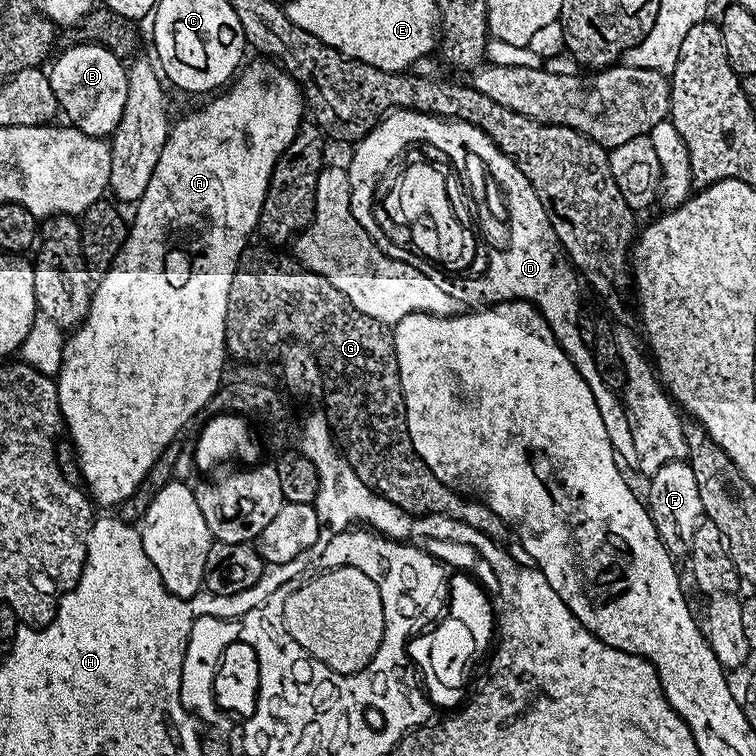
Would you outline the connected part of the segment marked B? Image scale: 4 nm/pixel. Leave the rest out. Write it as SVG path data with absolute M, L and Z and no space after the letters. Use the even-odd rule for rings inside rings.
M74 44L63 50L60 57L57 55L51 61L52 68L48 72L59 111L65 112L67 123L82 134L93 138L111 137L126 106L128 74L125 61L101 44Z

